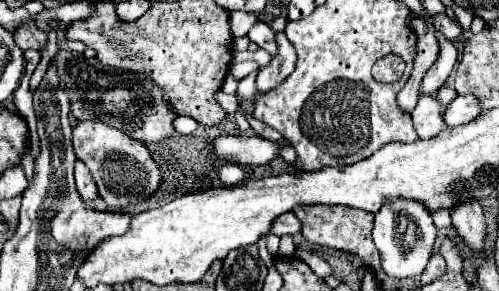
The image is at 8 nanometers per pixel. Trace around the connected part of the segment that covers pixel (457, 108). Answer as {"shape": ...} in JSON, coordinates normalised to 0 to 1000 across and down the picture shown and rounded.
{"shape":[[[934,323],[934,330],[914,330],[894,364],[886,405],[894,433],[922,433],[922,426],[938,426],[942,412],[950,412],[950,399],[962,399],[962,392],[966,392],[966,371],[958,371],[958,344]]]}

